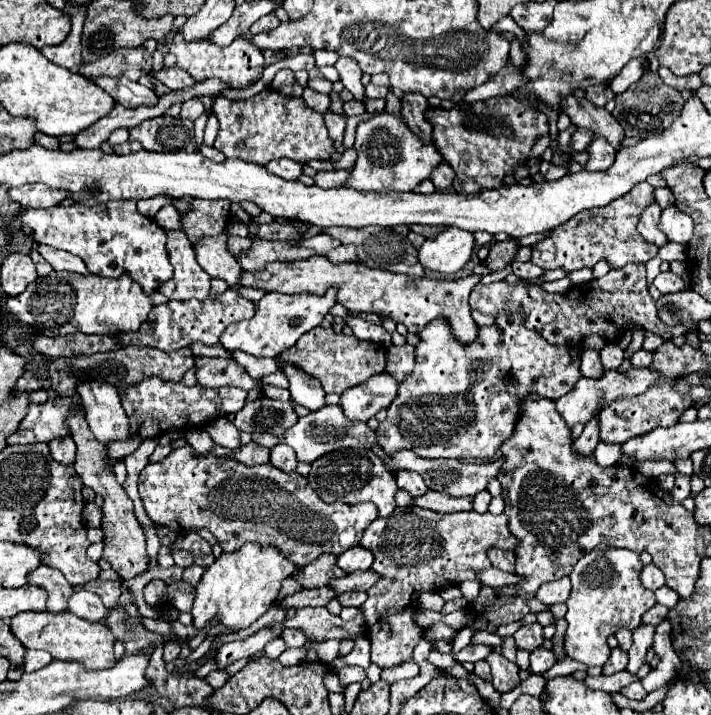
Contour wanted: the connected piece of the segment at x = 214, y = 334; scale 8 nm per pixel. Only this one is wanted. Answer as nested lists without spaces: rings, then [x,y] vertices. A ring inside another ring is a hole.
[[[227,289],[223,295],[207,297],[205,301],[197,301],[197,299],[169,301],[165,305],[155,305],[153,311],[149,313],[147,323],[137,333],[121,333],[119,343],[123,347],[127,347],[129,343],[137,343],[137,345],[159,347],[165,351],[177,351],[197,341],[213,345],[213,343],[219,343],[219,335],[223,333],[227,325],[243,321],[243,319],[251,319],[253,315],[255,315],[255,303],[241,297],[235,289]],[[207,331],[209,331],[209,339],[207,339]]]

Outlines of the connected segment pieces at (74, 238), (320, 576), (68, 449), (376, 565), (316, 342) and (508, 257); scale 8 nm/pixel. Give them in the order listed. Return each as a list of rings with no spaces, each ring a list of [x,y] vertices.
[[[103,203],[97,207],[67,205],[51,209],[23,209],[15,215],[21,223],[21,231],[31,237],[31,241],[41,245],[51,245],[55,249],[69,251],[83,259],[93,275],[119,277],[129,273],[135,283],[143,287],[147,295],[157,291],[157,287],[173,277],[173,267],[167,255],[167,235],[149,217],[137,211],[137,203]]]
[[[321,555],[307,567],[303,567],[295,579],[305,587],[305,589],[315,589],[315,587],[325,587],[329,585],[331,579],[343,577],[345,571],[337,567],[337,557],[335,555]]]
[[[71,437],[53,439],[53,443],[49,443],[49,447],[51,447],[53,459],[57,459],[59,463],[63,463],[63,465],[73,465],[75,463],[77,447],[75,447],[75,441]]]
[[[397,507],[393,515],[389,517],[377,517],[361,537],[361,547],[367,547],[373,555],[373,571],[381,575],[381,579],[367,591],[369,599],[361,605],[365,611],[365,623],[367,623],[367,637],[371,641],[371,661],[377,663],[379,667],[393,667],[399,665],[407,659],[411,659],[415,645],[423,637],[423,629],[413,623],[413,615],[419,607],[419,593],[423,591],[441,591],[445,587],[457,585],[465,579],[477,579],[477,571],[483,571],[489,567],[489,559],[485,557],[485,551],[489,547],[499,547],[499,549],[509,549],[517,547],[517,539],[507,529],[507,519],[505,515],[491,515],[487,513],[475,513],[475,511],[465,511],[465,513],[435,513],[429,509],[421,507],[407,507],[401,509]]]
[[[315,327],[309,331],[309,335],[303,335],[297,341],[297,347],[291,347],[277,357],[277,365],[281,367],[283,363],[299,367],[307,375],[317,377],[327,393],[341,395],[349,387],[355,387],[357,383],[363,383],[365,379],[385,371],[385,347],[373,341],[361,341],[353,335],[347,337],[343,333],[335,333],[331,327]]]
[[[507,239],[507,241],[497,241],[491,251],[489,251],[489,257],[483,261],[485,267],[493,269],[493,271],[501,271],[505,269],[511,261],[513,261],[513,255],[517,251],[517,241],[515,239]]]

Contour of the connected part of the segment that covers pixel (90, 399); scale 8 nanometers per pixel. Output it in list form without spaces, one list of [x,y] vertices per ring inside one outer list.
[[[85,381],[85,383],[77,385],[77,393],[81,395],[81,399],[85,403],[87,425],[99,443],[109,445],[111,441],[125,441],[129,437],[129,421],[127,421],[127,415],[119,403],[121,401],[119,393],[113,385],[105,387],[103,381]]]

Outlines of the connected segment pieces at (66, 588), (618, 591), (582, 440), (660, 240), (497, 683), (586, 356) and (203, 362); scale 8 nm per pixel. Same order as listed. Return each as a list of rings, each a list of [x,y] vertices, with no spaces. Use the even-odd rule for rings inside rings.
[[[41,565],[41,567],[37,567],[37,571],[33,571],[33,575],[29,575],[29,583],[35,583],[49,593],[47,611],[51,611],[51,613],[67,611],[69,597],[75,593],[75,589],[69,581],[65,581],[61,571]]]
[[[597,545],[591,553],[583,555],[571,571],[571,595],[567,599],[567,633],[565,633],[565,653],[585,663],[587,667],[603,667],[611,655],[607,637],[617,629],[635,629],[641,625],[641,615],[655,605],[655,593],[645,589],[639,581],[643,563],[635,551]]]
[[[595,415],[595,417],[585,425],[581,437],[575,441],[575,449],[577,449],[581,455],[593,455],[597,443],[599,443],[599,417]]]
[[[651,203],[647,207],[647,211],[643,211],[641,219],[639,219],[639,233],[653,245],[663,247],[665,243],[669,243],[669,239],[665,237],[663,231],[659,231],[659,217],[661,217],[661,209],[657,203]]]
[[[491,651],[485,661],[489,663],[491,667],[491,675],[493,675],[493,687],[499,691],[499,693],[505,693],[505,691],[511,691],[517,683],[519,683],[519,667],[511,661],[507,661],[501,653],[495,653]]]
[[[583,347],[583,353],[581,353],[581,373],[583,373],[583,377],[591,377],[591,379],[603,377],[605,369],[603,369],[601,359],[599,359],[599,349]]]
[[[197,357],[195,369],[201,387],[239,387],[251,391],[257,385],[257,381],[233,359]]]

